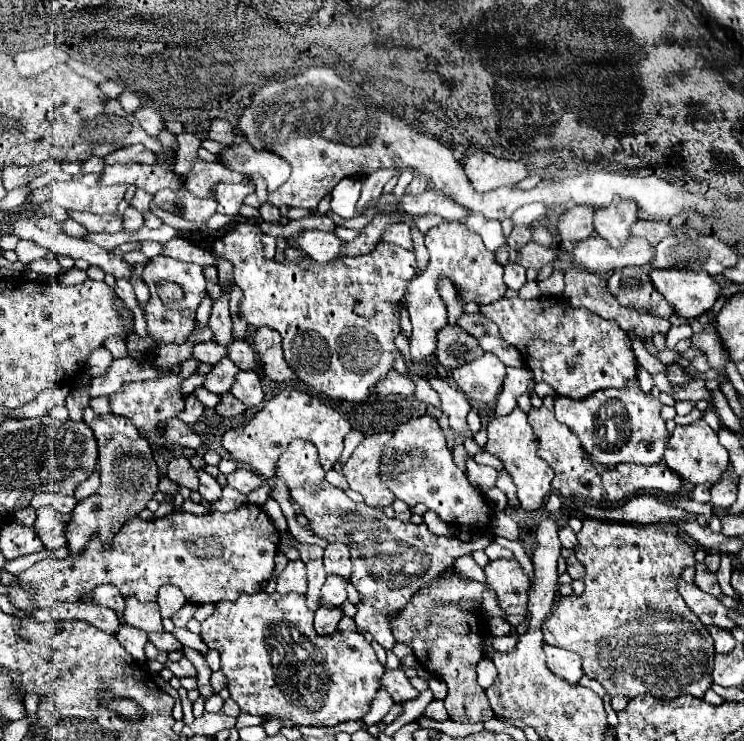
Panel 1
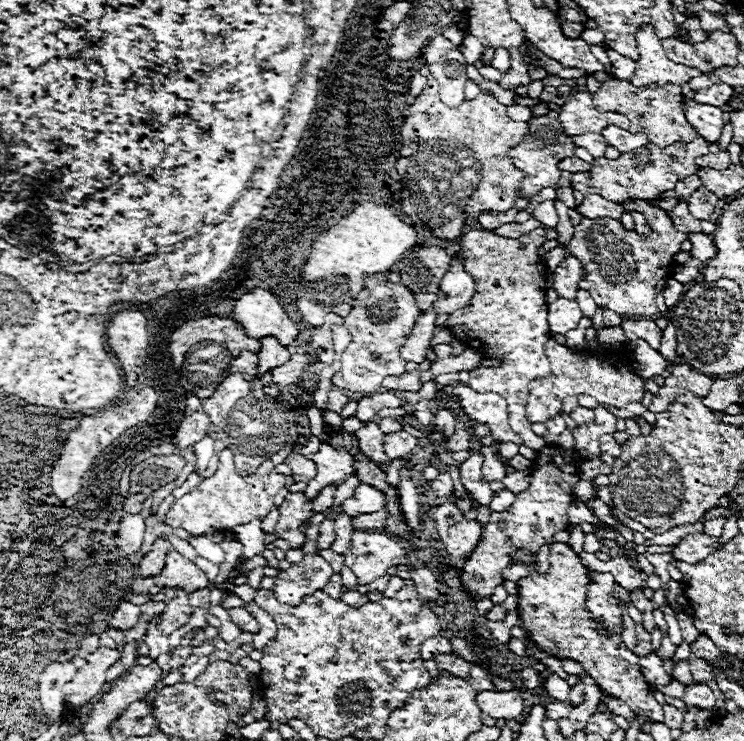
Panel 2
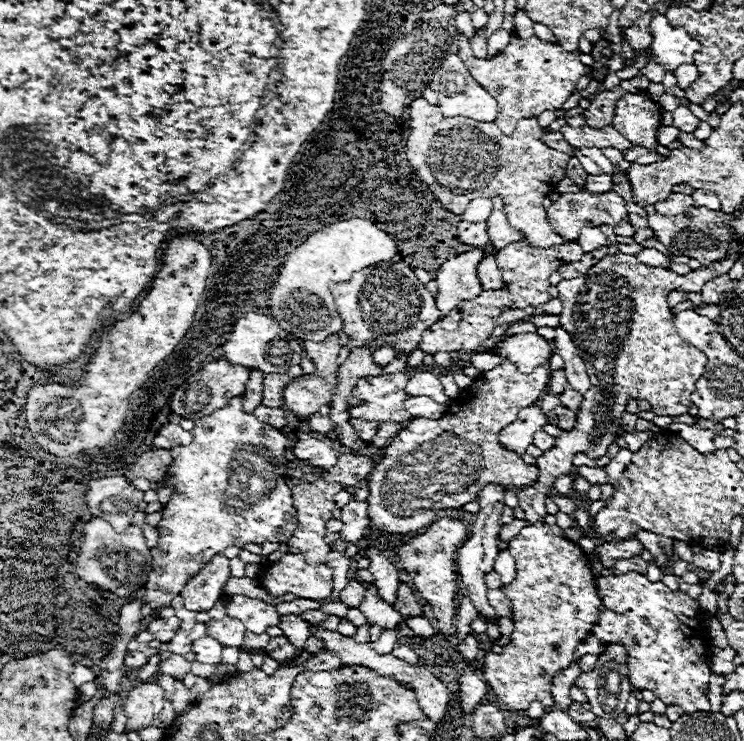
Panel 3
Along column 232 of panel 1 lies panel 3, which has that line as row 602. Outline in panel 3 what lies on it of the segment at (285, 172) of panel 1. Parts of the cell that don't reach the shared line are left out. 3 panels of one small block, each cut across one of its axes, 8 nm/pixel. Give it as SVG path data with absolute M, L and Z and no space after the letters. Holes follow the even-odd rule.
M232 398L224 408L216 410L210 416L194 420L192 436L194 440L188 446L172 448L172 464L164 484L174 488L180 494L174 494L184 500L170 500L164 504L162 520L158 524L158 546L152 548L152 572L144 588L144 604L152 608L154 614L160 614L170 606L172 598L178 596L184 584L198 574L214 554L224 552L228 546L244 546L246 542L288 542L296 532L296 510L292 506L292 492L286 486L284 476L280 474L286 466L288 438L284 432L272 430L256 420L254 414L242 412L242 398Z

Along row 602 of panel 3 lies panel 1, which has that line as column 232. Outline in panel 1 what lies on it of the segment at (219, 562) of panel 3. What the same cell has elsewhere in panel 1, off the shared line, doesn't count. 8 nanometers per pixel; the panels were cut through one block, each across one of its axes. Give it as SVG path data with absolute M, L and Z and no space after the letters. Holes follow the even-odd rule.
M250 182L250 184L218 184L216 186L218 212L236 216L244 198L252 192L254 192L254 182Z

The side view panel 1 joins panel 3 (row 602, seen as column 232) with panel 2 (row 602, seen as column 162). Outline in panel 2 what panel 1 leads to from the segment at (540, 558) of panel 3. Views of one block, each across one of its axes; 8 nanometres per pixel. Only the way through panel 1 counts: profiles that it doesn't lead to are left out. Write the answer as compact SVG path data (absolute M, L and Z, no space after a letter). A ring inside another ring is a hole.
M552 542L550 568L544 574L534 568L526 578L518 580L518 626L550 656L580 662L604 694L620 698L632 708L632 712L650 718L652 722L664 722L662 706L656 702L650 684L640 672L638 656L624 646L620 636L596 634L592 628L590 612L584 608L588 584L588 568L578 554L564 542Z

